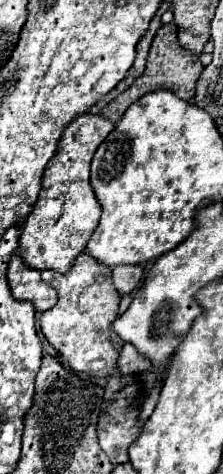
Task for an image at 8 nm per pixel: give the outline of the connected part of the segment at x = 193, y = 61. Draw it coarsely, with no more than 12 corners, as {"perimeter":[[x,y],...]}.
{"perimeter":[[162,25],[144,73],[102,115],[118,123],[144,93],[170,89],[192,101],[200,57]]}

